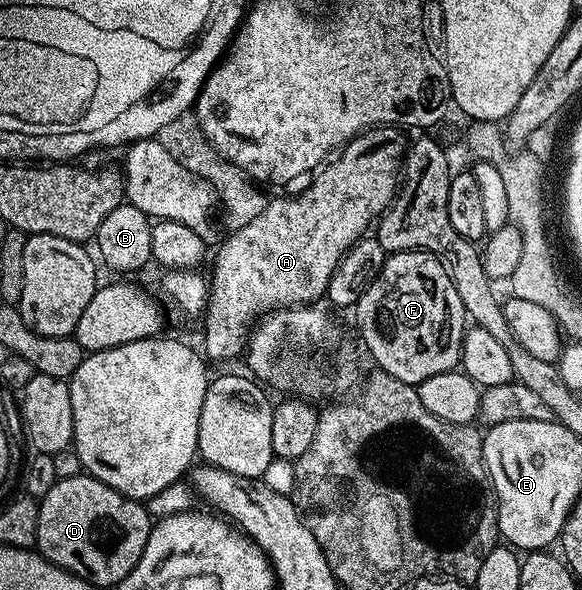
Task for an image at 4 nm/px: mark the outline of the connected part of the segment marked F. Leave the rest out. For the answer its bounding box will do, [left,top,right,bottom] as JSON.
[356,251,468,384]

